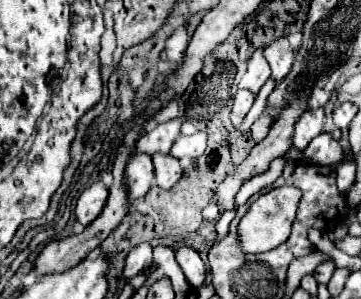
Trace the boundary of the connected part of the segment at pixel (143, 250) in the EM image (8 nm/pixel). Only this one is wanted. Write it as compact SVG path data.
M140 243L136 245L126 261L124 261L124 269L122 269L122 277L134 277L144 273L152 263L152 245L150 243Z

